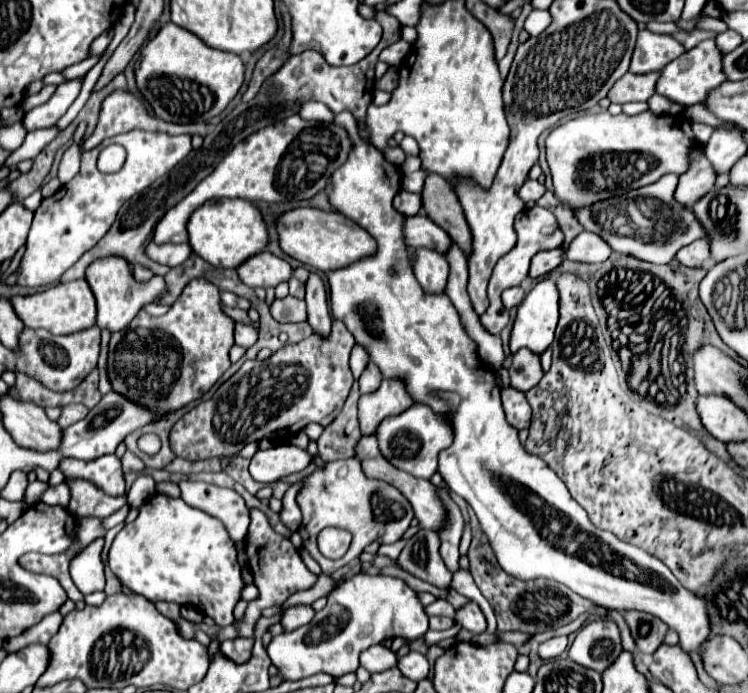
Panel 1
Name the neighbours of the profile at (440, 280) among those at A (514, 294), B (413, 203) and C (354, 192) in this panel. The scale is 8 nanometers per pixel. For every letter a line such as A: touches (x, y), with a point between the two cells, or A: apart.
A: apart
B: apart
C: touches (422, 288)

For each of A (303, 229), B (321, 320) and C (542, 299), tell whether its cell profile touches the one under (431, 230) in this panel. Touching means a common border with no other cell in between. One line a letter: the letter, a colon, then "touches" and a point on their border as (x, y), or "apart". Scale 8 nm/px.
A: apart
B: apart
C: apart

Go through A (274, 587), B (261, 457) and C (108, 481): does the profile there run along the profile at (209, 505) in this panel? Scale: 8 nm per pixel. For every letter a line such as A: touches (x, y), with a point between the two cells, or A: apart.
A: touches (248, 527)
B: apart
C: apart

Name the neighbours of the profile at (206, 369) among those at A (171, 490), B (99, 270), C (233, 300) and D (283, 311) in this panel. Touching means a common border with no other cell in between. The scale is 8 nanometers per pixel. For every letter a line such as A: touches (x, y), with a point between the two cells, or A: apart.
A: apart
B: touches (127, 325)
C: touches (220, 297)
D: apart

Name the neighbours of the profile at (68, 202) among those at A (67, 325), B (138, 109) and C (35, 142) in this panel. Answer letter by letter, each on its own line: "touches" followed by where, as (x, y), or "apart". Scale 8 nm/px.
A: touches (49, 285)
B: touches (100, 143)
C: apart

